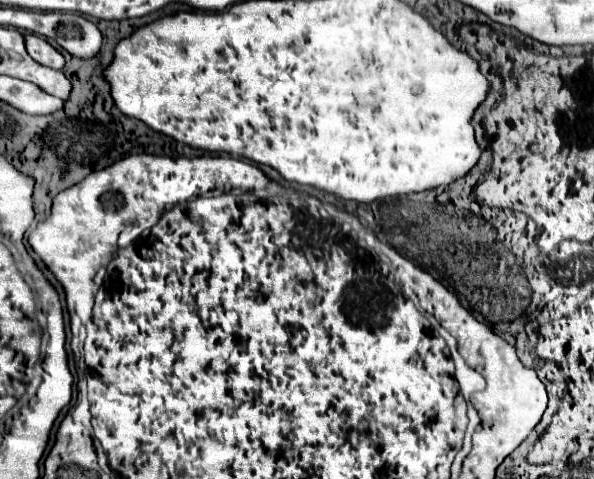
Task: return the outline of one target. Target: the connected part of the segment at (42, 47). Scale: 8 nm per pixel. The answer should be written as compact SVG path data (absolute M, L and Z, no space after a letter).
M23 34L23 40L25 40L25 48L27 48L29 56L35 62L39 62L43 66L49 66L49 68L55 68L55 70L63 68L63 64L65 64L63 56L47 40L43 40L35 34Z

